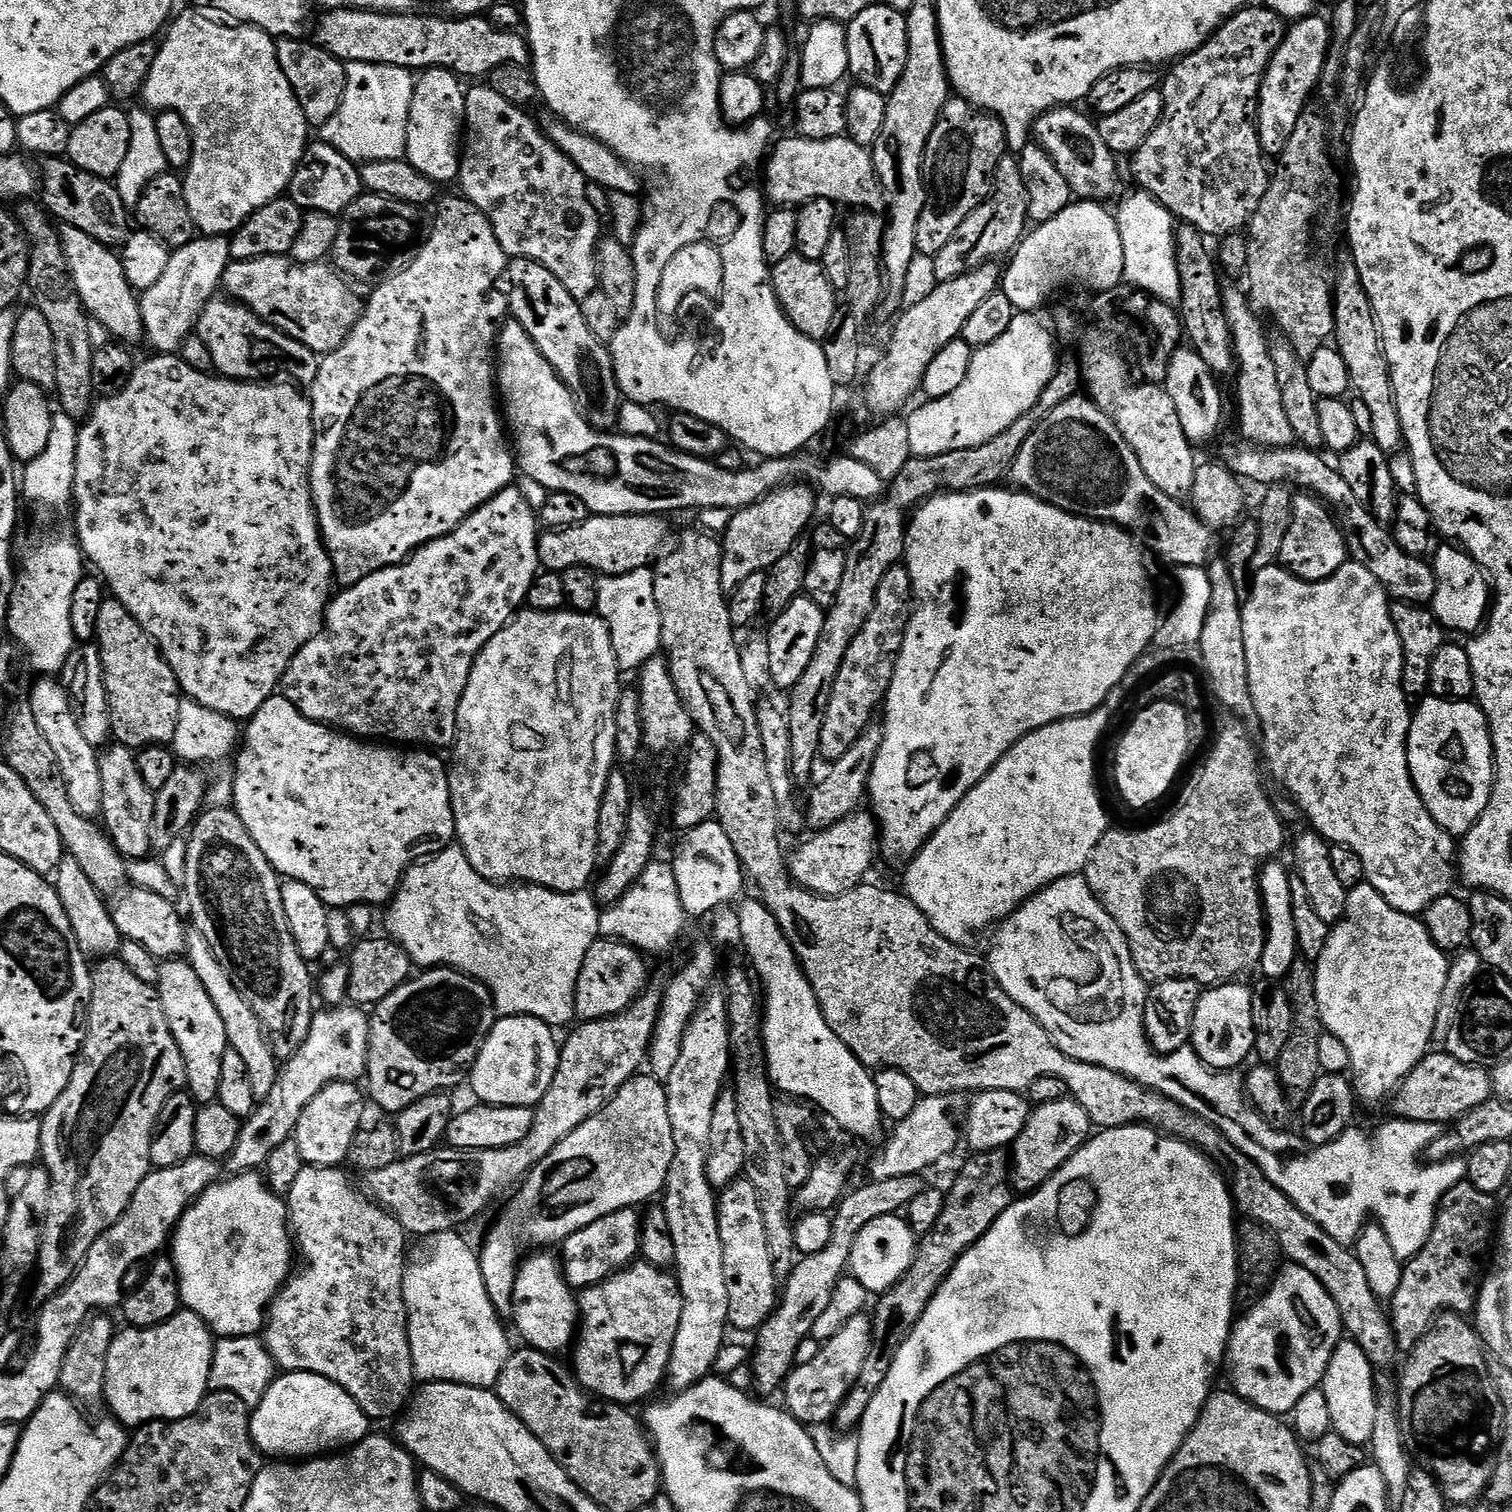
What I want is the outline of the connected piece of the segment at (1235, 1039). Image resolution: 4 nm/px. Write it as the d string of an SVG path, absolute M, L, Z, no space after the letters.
M1244 982L1217 984L1201 991L1200 1001L1194 1010L1194 1026L1190 1046L1213 1070L1236 1070L1247 1056L1254 1052L1254 1014L1252 1013L1252 988Z

